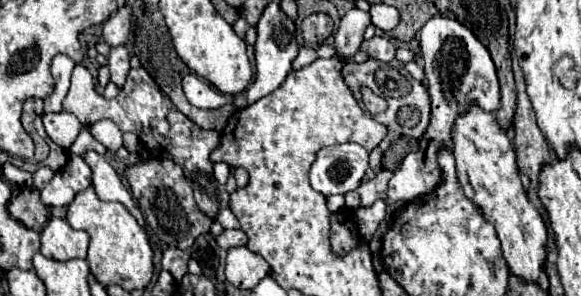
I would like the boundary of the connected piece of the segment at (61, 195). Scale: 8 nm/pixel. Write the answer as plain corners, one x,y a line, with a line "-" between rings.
71,154
63,170
55,172
53,180
41,190
41,202
47,208
71,204
79,190
91,186
91,168
77,154

